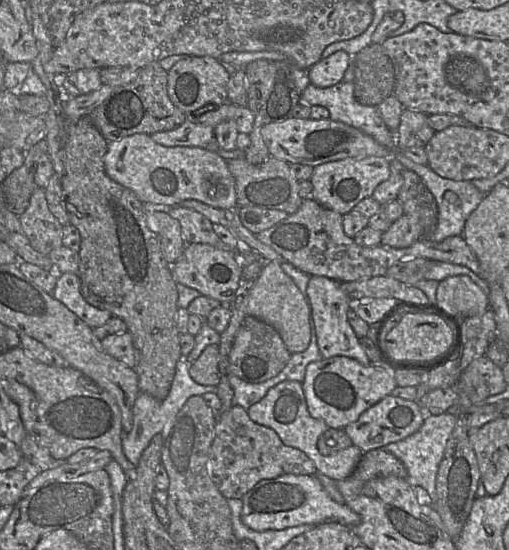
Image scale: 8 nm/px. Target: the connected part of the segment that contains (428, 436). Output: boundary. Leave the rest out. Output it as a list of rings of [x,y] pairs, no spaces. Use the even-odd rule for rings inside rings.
[[[452,414],[425,415],[422,426],[414,434],[380,448],[392,453],[404,464],[408,472],[407,482],[413,487],[425,489],[430,495],[432,503],[437,500],[436,478],[439,465],[455,425],[456,417]]]

